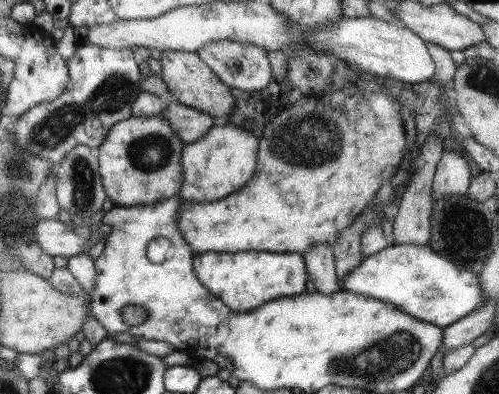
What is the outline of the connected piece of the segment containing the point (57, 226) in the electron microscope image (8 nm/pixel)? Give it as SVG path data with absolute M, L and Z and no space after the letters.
M58 219L40 220L36 226L36 239L41 251L51 257L73 257L81 254L87 245L86 239L82 239L72 227Z

